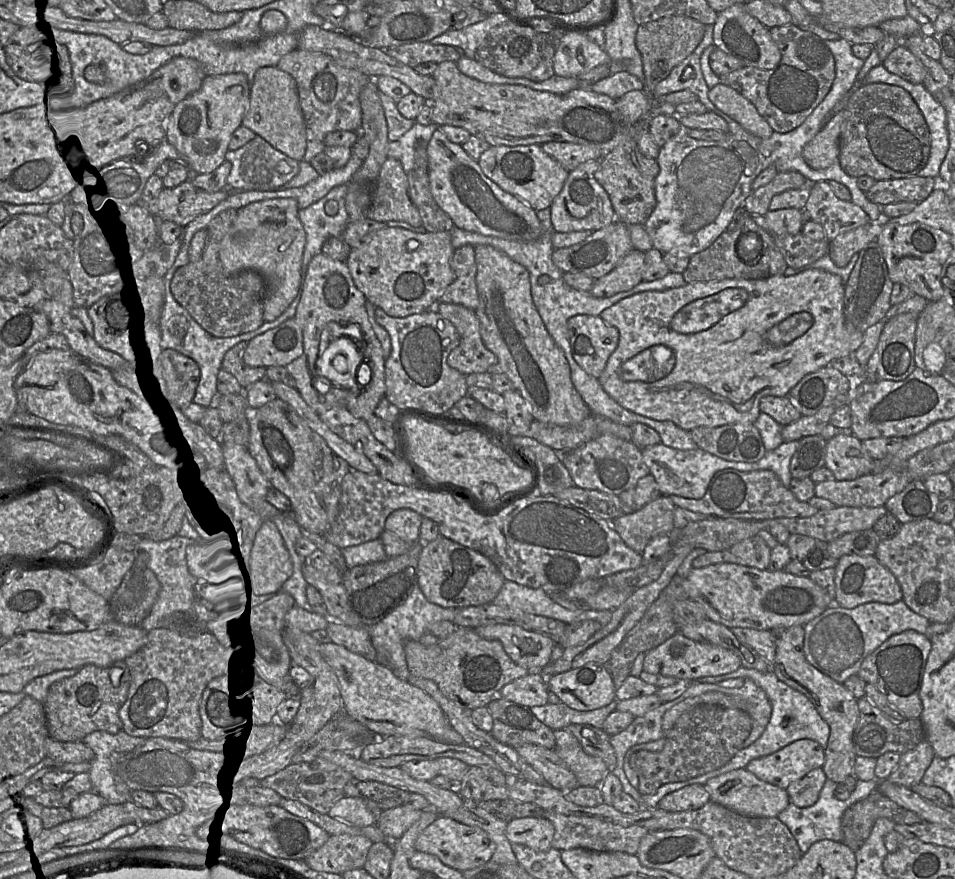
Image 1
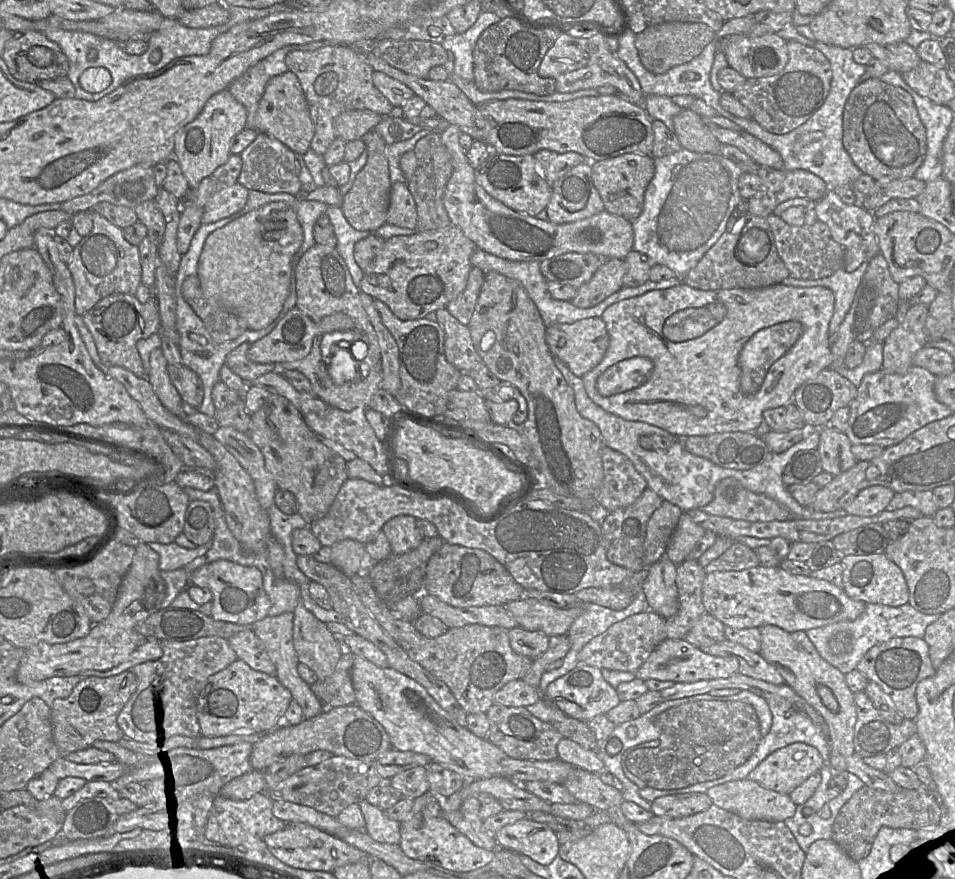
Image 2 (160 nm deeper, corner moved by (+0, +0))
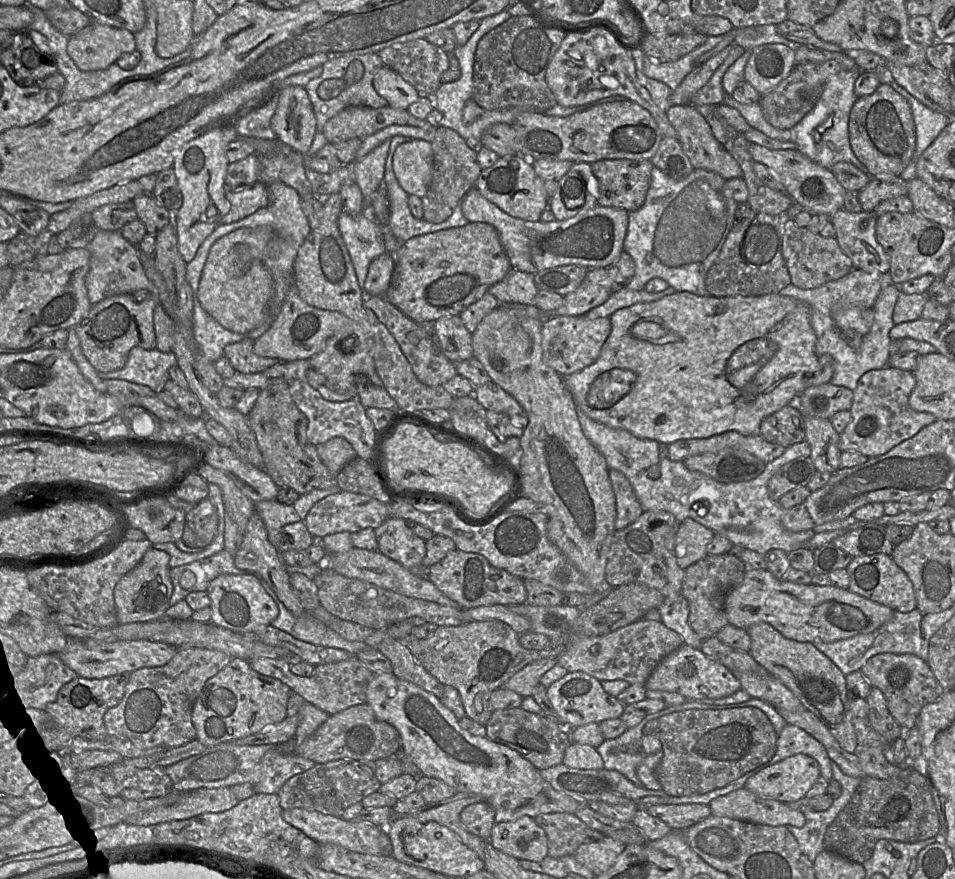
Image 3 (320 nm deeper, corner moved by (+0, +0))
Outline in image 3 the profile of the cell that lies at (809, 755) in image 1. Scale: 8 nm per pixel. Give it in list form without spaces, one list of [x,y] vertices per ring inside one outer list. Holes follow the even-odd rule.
[[[796,754],[762,768],[746,781],[744,788],[765,798],[792,803],[805,797],[819,775],[814,758]]]

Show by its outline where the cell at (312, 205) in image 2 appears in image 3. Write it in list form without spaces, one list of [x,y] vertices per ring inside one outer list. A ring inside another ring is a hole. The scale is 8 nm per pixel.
[[[274,182],[268,185],[269,205],[257,210],[255,213],[245,217],[244,219],[223,225],[222,234],[219,234],[215,241],[230,232],[240,228],[258,228],[262,226],[269,226],[274,231],[277,238],[280,238],[279,244],[291,244],[297,246],[292,262],[291,276],[292,284],[294,283],[294,261],[296,259],[298,250],[305,238],[311,231],[309,221],[301,207],[301,197],[299,193],[292,187],[283,182]]]

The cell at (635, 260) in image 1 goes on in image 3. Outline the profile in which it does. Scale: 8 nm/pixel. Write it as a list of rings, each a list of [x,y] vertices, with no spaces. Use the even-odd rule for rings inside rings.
[[[591,268],[589,269],[586,277],[580,284],[580,286],[573,292],[567,294],[563,298],[563,304],[552,314],[544,315],[556,315],[556,316],[581,316],[588,313],[591,309],[602,305],[611,295],[611,277],[609,275],[608,268]]]

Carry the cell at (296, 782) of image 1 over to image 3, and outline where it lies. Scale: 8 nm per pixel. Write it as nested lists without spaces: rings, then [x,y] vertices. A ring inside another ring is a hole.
[[[339,759],[315,763],[313,767],[288,779],[279,789],[281,808],[303,808],[341,817],[351,805],[380,790],[382,783],[376,777],[376,761]]]

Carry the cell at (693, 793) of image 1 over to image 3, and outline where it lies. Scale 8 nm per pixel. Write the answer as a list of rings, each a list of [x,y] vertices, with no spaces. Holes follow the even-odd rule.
[[[663,804],[646,808],[647,812],[667,823],[672,830],[686,830],[711,815],[706,804]]]

